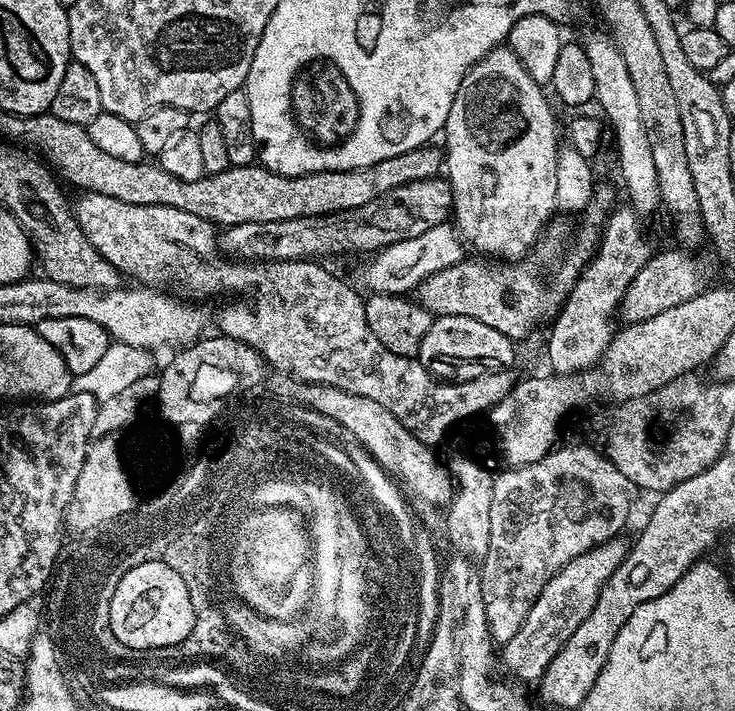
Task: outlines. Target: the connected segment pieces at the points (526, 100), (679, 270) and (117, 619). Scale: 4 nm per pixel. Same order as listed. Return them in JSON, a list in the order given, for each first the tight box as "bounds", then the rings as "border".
[{"bounds":[442,46,557,262],"border":[[[501,46],[487,52],[466,78],[462,78],[462,86],[458,86],[458,94],[454,94],[454,102],[450,105],[442,144],[446,149],[446,179],[452,188],[454,224],[461,237],[471,247],[473,244],[478,251],[485,252],[480,253],[485,257],[503,258],[508,262],[527,257],[537,247],[536,239],[547,226],[552,212],[557,211],[556,116],[544,92],[541,84],[526,74],[512,49]]]},{"bounds":[618,250,705,324],"border":[[[684,250],[679,251],[657,251],[650,257],[647,266],[638,270],[638,274],[634,274],[634,282],[630,282],[618,313],[619,319],[624,324],[654,318],[654,314],[662,314],[662,310],[670,310],[670,306],[679,306],[681,302],[690,302],[690,298],[705,291],[703,266],[692,257],[695,255]]]},{"bounds":[110,558,198,652],"border":[[[160,558],[143,562],[129,570],[114,590],[110,606],[114,636],[135,652],[148,652],[162,644],[182,642],[192,628],[198,609],[195,602],[197,601],[186,582],[182,582],[182,574],[178,574],[178,570],[166,566]]]}]

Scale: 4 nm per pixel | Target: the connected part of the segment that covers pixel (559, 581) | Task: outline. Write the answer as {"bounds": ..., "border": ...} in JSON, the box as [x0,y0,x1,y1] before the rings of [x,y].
{"bounds":[502,535,630,682],"border":[[[623,535],[613,536],[611,540],[602,542],[596,548],[591,548],[589,552],[583,552],[581,556],[576,556],[570,562],[566,562],[566,566],[558,569],[550,578],[550,582],[546,582],[542,594],[538,594],[534,606],[530,606],[530,614],[526,614],[526,618],[518,626],[514,638],[510,638],[502,645],[505,662],[522,679],[532,680],[532,682],[539,681],[540,677],[544,675],[546,666],[550,666],[554,654],[558,654],[558,650],[562,650],[566,638],[570,638],[570,634],[574,634],[574,630],[578,630],[578,626],[582,626],[586,614],[590,614],[590,610],[594,610],[594,602],[598,602],[598,594],[602,590],[606,578],[610,578],[610,574],[614,574],[616,567],[626,558],[630,544],[627,539],[625,541],[624,539]]]}

